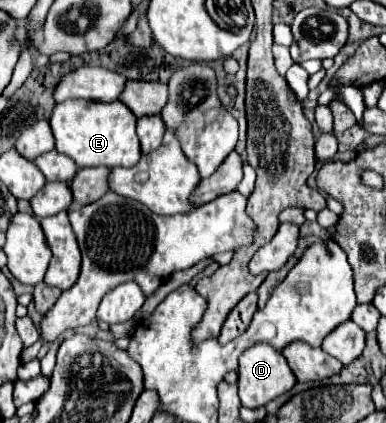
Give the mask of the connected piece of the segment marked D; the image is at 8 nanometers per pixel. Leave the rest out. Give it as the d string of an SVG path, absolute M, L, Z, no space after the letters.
M256 343L254 347L246 349L240 355L240 369L238 369L238 397L242 407L262 407L268 401L272 401L274 397L290 391L296 383L294 373L290 371L284 355L278 349L272 349L266 343Z

